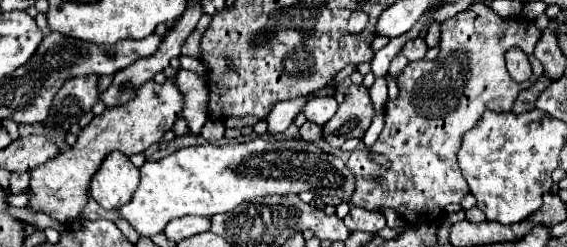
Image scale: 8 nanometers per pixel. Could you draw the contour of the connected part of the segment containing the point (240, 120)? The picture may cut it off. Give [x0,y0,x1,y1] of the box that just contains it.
[225,117,261,129]

